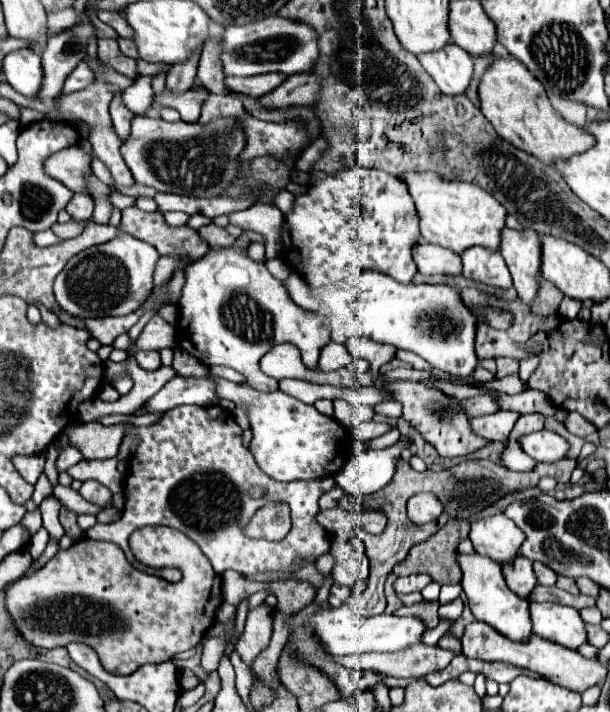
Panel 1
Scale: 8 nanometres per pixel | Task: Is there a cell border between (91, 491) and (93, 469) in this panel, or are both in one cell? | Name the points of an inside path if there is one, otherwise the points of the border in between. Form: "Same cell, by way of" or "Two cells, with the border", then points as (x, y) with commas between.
Two cells, with the border (83, 482), (86, 482), (87, 480), (96, 480), (97, 482), (102, 482), (105, 486), (107, 486), (107, 488), (110, 488), (111, 492), (114, 494)

